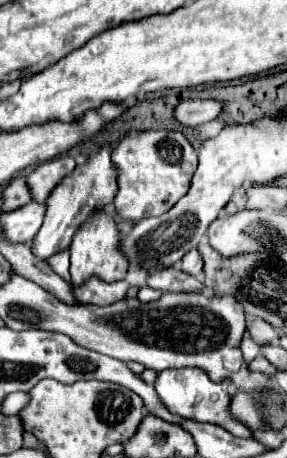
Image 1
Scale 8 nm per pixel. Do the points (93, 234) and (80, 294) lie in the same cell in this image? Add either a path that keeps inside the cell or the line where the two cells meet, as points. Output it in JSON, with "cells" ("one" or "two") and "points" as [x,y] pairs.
{"cells":"two","points":[[72,285],[81,285],[85,280],[91,278],[91,276],[98,276],[101,280],[107,282],[116,282],[125,279]]}

